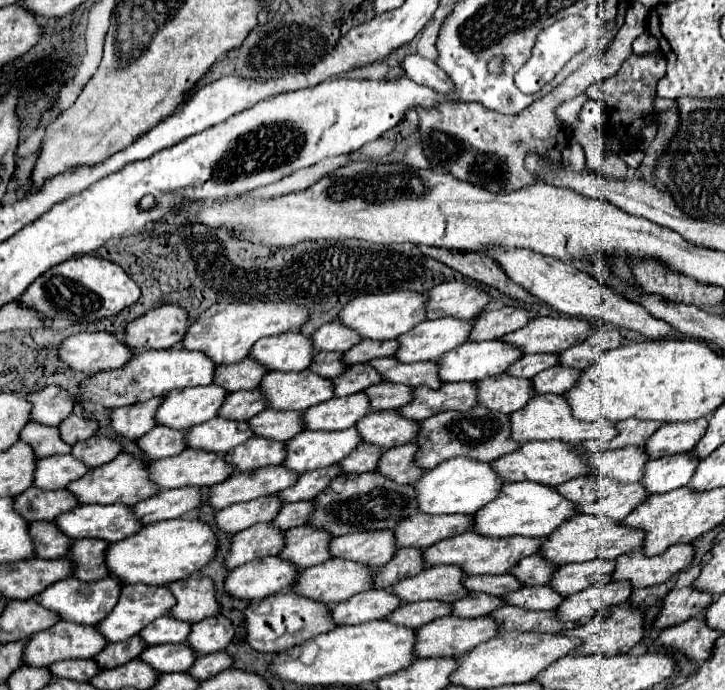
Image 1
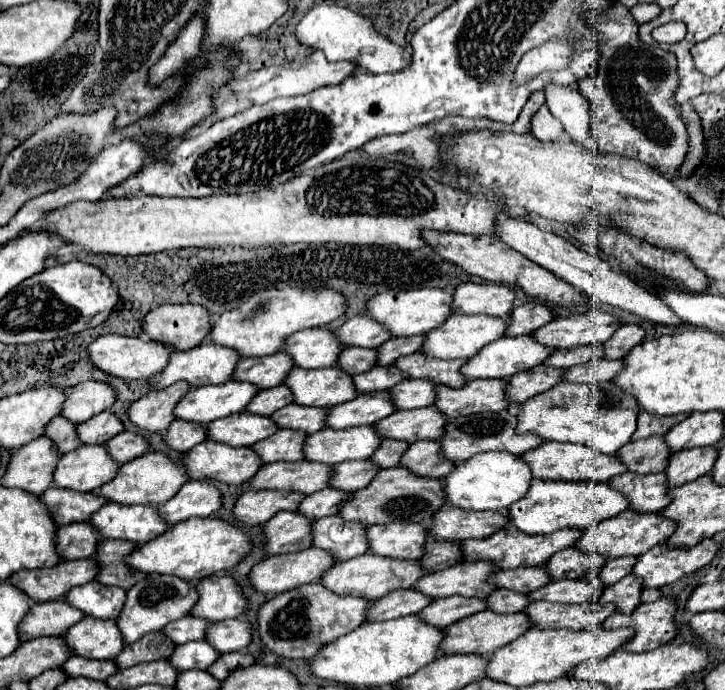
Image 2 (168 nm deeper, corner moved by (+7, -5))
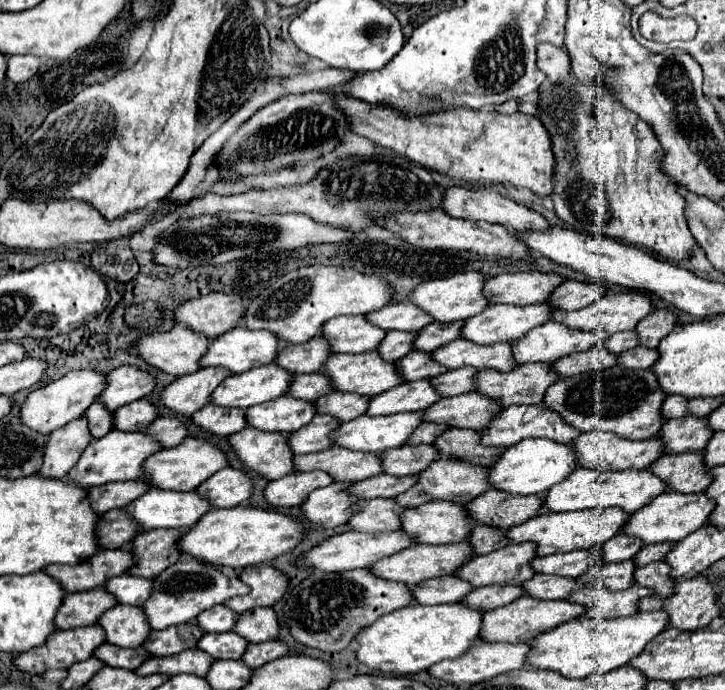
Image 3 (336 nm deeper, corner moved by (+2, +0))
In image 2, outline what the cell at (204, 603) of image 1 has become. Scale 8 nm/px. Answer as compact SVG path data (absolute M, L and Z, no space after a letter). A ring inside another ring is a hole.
M209 576L197 584L199 588L199 604L195 604L195 616L203 616L211 620L211 616L243 616L249 600L241 592L239 584L233 576Z

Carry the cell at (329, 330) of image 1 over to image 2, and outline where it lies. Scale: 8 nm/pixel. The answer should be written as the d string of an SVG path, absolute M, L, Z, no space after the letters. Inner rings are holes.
M355 316L347 320L341 328L335 330L337 338L347 346L363 346L363 348L377 348L393 334L379 324L377 320L371 320L369 316Z

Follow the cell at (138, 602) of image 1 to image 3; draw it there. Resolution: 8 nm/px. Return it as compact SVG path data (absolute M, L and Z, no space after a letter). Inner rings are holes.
M180 557L178 563L168 567L152 581L152 595L150 599L146 599L142 609L152 629L166 629L170 625L194 621L204 609L210 609L234 595L244 595L244 593L248 593L248 587L240 583L232 567L210 565L192 557Z

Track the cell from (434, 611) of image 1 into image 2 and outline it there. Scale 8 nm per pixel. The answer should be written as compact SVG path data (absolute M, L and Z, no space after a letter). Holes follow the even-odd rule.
M451 596L451 598L437 598L419 616L423 616L429 624L435 624L435 626L451 626L461 618L477 614L485 608L487 608L487 602L483 598Z

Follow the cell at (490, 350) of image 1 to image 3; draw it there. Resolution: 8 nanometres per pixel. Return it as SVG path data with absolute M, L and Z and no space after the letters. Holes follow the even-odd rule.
M558 321L542 323L530 329L522 339L512 343L512 357L516 365L524 363L552 363L576 351L588 351L608 339L604 331L572 331Z

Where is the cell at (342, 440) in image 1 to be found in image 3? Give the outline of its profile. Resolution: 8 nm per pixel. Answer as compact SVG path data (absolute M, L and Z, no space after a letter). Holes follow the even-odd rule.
M396 413L386 417L356 417L332 433L334 447L348 447L352 451L378 453L400 447L422 423L422 413Z

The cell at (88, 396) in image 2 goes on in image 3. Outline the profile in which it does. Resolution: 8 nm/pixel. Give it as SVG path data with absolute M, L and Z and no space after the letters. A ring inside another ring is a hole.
M118 367L106 375L106 387L98 401L114 411L136 399L146 397L154 387L154 377L136 367Z

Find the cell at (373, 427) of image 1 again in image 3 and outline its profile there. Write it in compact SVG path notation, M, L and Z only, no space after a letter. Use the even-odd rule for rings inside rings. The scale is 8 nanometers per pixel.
M470 391L456 397L444 397L440 403L434 403L434 407L428 407L428 411L422 413L426 423L480 431L498 409L500 407L492 399L484 399L482 395Z

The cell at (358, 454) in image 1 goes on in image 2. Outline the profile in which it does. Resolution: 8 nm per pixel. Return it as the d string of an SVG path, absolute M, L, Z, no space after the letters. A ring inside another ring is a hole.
M383 440L383 444L377 448L375 456L371 456L371 458L375 458L375 464L379 464L381 468L399 466L399 460L407 448L409 448L409 442L405 442L405 440Z

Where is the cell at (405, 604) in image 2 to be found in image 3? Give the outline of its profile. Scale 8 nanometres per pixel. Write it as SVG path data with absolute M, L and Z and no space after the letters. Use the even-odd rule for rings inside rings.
M450 575L428 579L424 583L414 585L410 591L414 601L420 605L442 605L442 603L458 603L468 591L472 591L472 585Z

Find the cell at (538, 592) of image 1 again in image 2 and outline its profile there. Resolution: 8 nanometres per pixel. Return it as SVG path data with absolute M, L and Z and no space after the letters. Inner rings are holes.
M601 578L593 580L555 580L539 592L531 592L531 600L549 600L549 602L559 602L559 604L583 604L583 602L597 602L599 596L603 594L605 586Z

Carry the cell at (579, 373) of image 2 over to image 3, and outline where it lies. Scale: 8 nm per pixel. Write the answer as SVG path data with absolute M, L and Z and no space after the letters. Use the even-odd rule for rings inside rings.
M634 347L618 354L617 365L625 369L648 369L658 359L654 349Z

